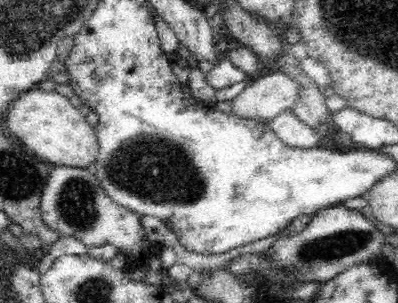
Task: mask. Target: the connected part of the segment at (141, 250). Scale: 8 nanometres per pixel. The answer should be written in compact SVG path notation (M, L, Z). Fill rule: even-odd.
M55 166L47 178L40 197L40 218L45 226L62 236L74 237L85 247L115 245L117 256L125 256L133 262L133 269L140 269L151 257L162 253L162 245L147 238L141 225L141 214L113 201L103 186L97 183L94 171L78 167Z

